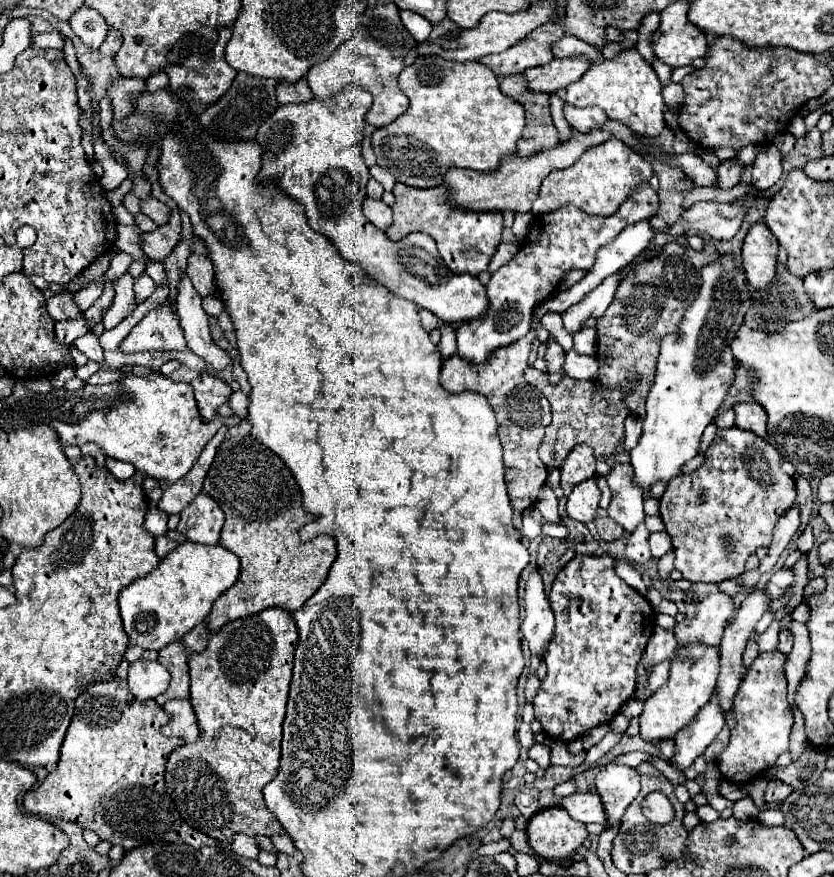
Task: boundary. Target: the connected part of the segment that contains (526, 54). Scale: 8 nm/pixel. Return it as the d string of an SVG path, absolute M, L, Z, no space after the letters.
M558 21L544 23L542 27L526 35L526 39L512 45L508 51L498 55L486 55L486 59L480 59L480 63L488 65L498 77L522 73L524 69L550 63L554 59L550 47L556 43L556 39L562 39L562 35L564 35L564 27Z

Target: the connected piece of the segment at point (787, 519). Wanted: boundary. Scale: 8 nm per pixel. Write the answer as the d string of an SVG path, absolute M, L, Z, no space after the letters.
M796 503L794 507L790 507L790 511L786 511L786 515L782 515L782 519L778 519L778 523L774 527L774 539L770 543L768 555L760 561L760 571L762 573L766 573L774 567L780 553L788 547L790 539L796 535L798 527L800 527L800 507Z

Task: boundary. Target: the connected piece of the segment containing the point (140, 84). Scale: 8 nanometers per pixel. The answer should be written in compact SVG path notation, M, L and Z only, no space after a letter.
M123 77L108 89L108 97L112 99L114 119L122 119L132 111L132 99L146 91L146 79Z

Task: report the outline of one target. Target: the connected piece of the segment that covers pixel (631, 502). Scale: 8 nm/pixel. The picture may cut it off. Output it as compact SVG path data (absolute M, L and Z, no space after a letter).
M616 463L608 475L606 481L612 489L612 501L608 507L608 515L624 527L626 533L632 533L642 521L642 489L632 485L632 465L630 463Z

